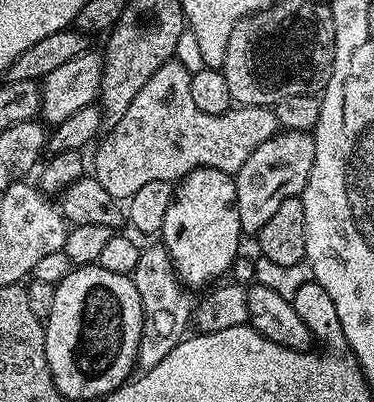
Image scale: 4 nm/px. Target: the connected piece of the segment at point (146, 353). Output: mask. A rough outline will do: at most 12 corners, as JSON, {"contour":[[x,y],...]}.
{"contour":[[161,243],[132,280],[142,304],[136,365],[156,367],[187,336],[196,301]]}

